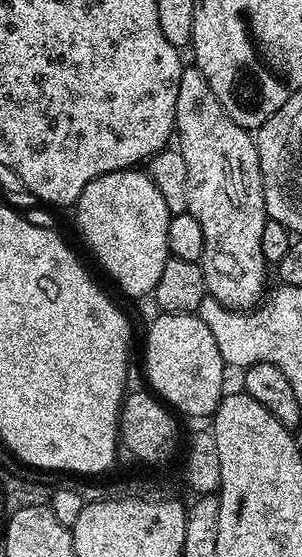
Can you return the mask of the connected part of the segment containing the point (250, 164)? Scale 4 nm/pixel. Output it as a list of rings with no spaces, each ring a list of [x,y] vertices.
[[[193,65],[182,68],[174,122],[176,147],[181,151],[184,165],[188,169],[186,210],[192,217],[196,217],[196,221],[200,221],[200,229],[204,233],[204,253],[200,262],[209,298],[220,301],[231,311],[250,311],[257,308],[263,298],[262,290],[266,287],[268,270],[264,253],[260,253],[260,233],[264,233],[268,216],[255,136],[247,128],[236,125],[232,117],[228,117],[224,105],[216,101],[216,93],[212,93],[208,81],[204,81],[204,73],[200,73]]]

